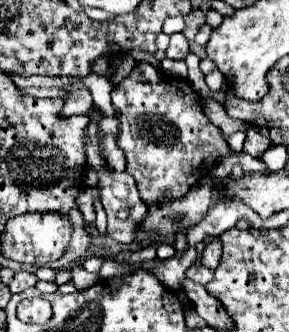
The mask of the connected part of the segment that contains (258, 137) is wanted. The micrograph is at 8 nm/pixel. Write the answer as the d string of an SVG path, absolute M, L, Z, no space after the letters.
M255 126L247 130L247 140L245 140L243 152L261 158L261 154L263 154L265 150L269 150L271 146L273 146L273 142L271 142L271 138L269 138L269 130L255 128Z

